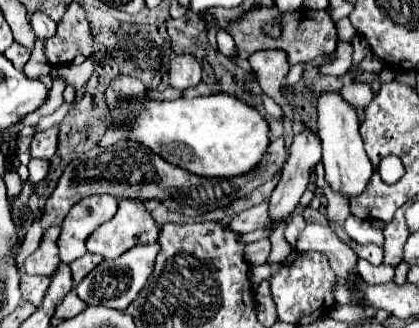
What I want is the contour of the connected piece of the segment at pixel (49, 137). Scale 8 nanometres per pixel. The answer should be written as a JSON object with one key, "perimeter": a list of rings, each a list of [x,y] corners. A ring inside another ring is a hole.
{"perimeter":[[[51,127],[47,131],[35,133],[31,147],[29,147],[29,155],[31,159],[51,159],[55,155],[55,137],[57,137],[57,127]]]}

